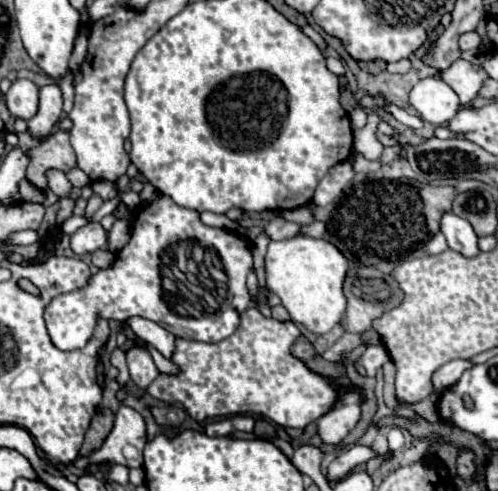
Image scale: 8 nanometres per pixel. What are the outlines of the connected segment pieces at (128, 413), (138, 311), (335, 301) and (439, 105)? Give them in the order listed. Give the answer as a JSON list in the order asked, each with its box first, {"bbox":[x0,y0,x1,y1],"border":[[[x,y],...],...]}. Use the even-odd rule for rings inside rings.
[{"bbox":[76,405,146,467],"border":[[[122,405],[118,409],[118,419],[114,419],[114,429],[106,437],[104,445],[90,457],[78,457],[76,467],[84,467],[88,461],[110,461],[122,463],[126,467],[142,467],[142,449],[146,445],[146,423],[138,411]]]},{"bbox":[44,195,254,351],"border":[[[160,195],[150,205],[142,207],[134,221],[130,241],[124,245],[124,249],[118,251],[114,263],[108,269],[100,269],[96,275],[92,275],[82,289],[76,289],[74,293],[62,293],[50,301],[50,305],[44,309],[46,329],[50,341],[62,351],[82,349],[92,339],[98,319],[124,323],[130,317],[146,317],[154,323],[162,323],[182,339],[218,343],[230,337],[234,329],[238,329],[240,315],[250,307],[246,277],[252,269],[254,261],[250,243],[242,235],[228,229],[206,227],[200,221],[198,211],[184,209],[170,197]]]},{"bbox":[264,235,348,335],"border":[[[298,235],[284,241],[270,241],[264,259],[266,285],[282,299],[294,323],[300,323],[316,335],[328,333],[346,313],[346,297],[342,285],[348,271],[348,259],[328,241]]]},{"bbox":[410,79,460,125],"border":[[[422,79],[410,93],[410,105],[432,125],[444,125],[460,111],[458,95],[442,79]]]}]

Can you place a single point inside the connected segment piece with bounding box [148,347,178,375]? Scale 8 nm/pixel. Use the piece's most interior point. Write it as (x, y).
(164, 365)

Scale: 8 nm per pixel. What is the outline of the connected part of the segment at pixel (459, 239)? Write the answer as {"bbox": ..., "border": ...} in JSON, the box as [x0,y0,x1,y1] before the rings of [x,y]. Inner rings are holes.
{"bbox":[440,213,480,257],"border":[[[446,213],[440,223],[440,231],[448,239],[448,247],[456,253],[462,253],[464,257],[476,257],[480,253],[478,247],[478,235],[474,229],[470,229],[470,223],[454,213]]]}

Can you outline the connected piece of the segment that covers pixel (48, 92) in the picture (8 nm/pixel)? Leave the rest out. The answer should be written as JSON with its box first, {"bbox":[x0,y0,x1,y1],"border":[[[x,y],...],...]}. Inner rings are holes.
{"bbox":[28,85,62,139],"border":[[[46,85],[40,89],[40,109],[28,121],[28,129],[34,139],[46,139],[54,125],[62,119],[62,93],[58,85]]]}

